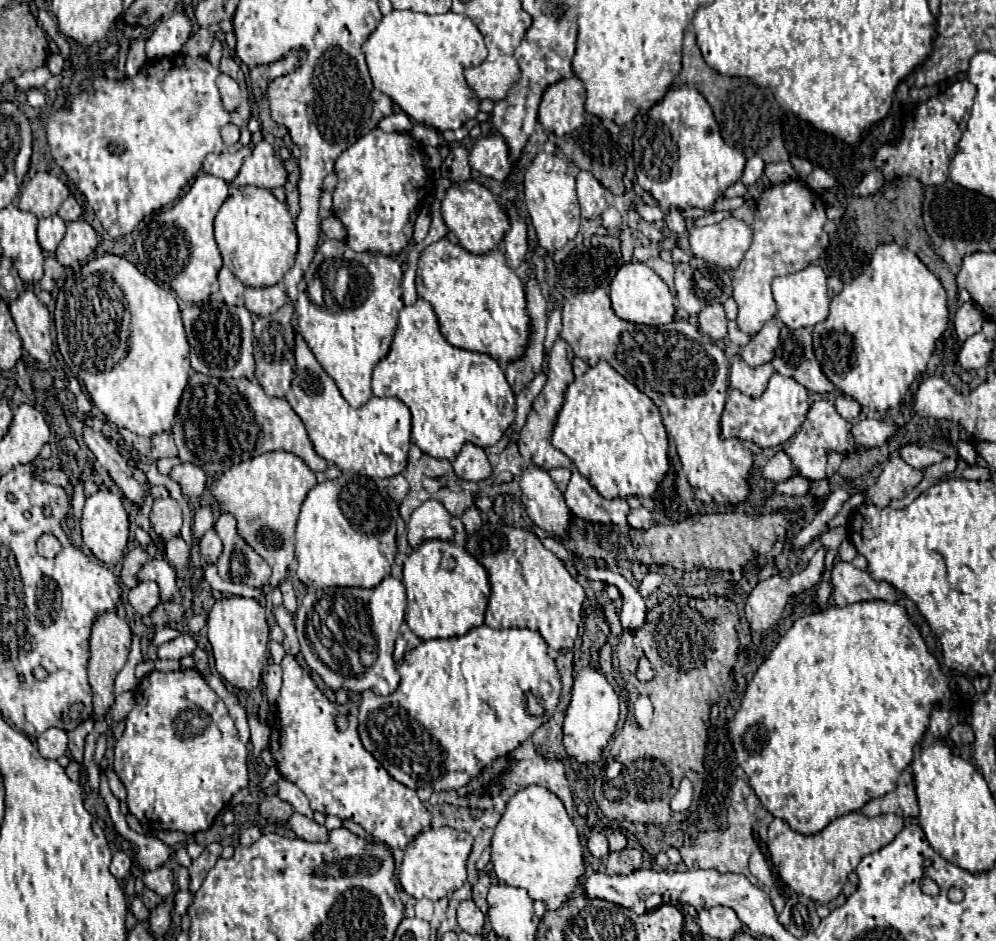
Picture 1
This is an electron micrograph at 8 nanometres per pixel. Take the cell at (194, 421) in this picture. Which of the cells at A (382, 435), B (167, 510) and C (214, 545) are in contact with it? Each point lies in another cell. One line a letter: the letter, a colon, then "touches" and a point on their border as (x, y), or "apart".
A: touches (306, 432)
B: apart
C: apart

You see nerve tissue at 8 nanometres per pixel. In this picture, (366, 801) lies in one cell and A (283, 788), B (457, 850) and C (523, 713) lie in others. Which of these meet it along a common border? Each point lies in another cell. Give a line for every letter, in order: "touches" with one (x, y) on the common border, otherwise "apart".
A: touches (301, 791)
B: touches (413, 838)
C: touches (375, 757)

